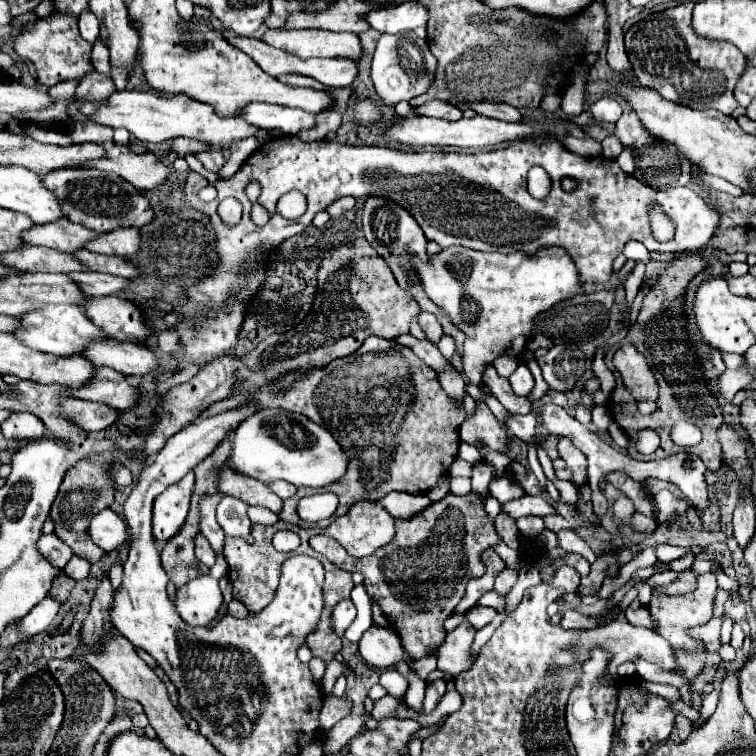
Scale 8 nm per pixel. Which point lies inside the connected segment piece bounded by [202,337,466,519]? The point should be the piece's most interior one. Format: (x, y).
(398, 440)

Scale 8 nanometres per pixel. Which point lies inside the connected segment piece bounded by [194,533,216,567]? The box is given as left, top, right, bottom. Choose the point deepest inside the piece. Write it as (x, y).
(204, 552)

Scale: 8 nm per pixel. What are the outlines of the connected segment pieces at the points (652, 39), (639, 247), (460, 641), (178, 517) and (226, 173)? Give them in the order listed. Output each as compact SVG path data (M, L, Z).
M682 3L662 13L654 13L648 19L648 23L630 27L626 31L626 53L628 53L630 65L640 85L654 89L668 101L674 101L678 105L686 105L692 109L716 109L730 115L738 107L734 99L734 85L744 73L744 55L726 41L704 41L700 37L694 37L694 29L690 29L692 9L694 9L694 3Z
M630 241L630 243L624 247L624 255L626 255L626 259L644 261L644 263L648 263L648 259L650 259L650 253L648 253L648 251L644 249L644 245L638 243L638 241Z
M464 619L454 631L450 631L444 639L444 643L438 649L438 669L448 675L458 675L464 669L470 669L470 647L474 641L476 629Z
M188 473L186 477L170 485L170 489L166 489L154 499L152 527L154 527L154 539L158 543L166 543L184 525L190 509L192 491L194 491L194 473Z
M248 137L248 139L242 139L242 141L234 141L232 147L230 147L230 159L228 163L224 165L224 169L220 171L220 179L222 177L232 177L240 165L258 149L258 141L256 137Z

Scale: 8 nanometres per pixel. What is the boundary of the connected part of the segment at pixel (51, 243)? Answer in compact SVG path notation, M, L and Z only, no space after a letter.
M56 221L50 225L36 225L26 233L28 245L44 245L50 249L58 249L64 253L76 253L84 249L84 245L92 239L96 239L98 233L92 229L86 229L82 225L66 221Z

